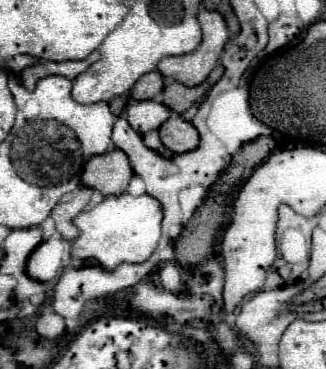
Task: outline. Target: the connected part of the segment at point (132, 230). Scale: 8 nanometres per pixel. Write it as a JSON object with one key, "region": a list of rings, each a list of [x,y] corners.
{"region":[[[129,193],[105,197],[99,205],[79,213],[73,223],[79,227],[81,235],[73,241],[73,261],[81,265],[89,257],[101,261],[105,269],[115,269],[119,263],[143,263],[155,251],[159,237],[161,237],[161,221],[163,221],[163,207],[151,195],[131,197]]]}

